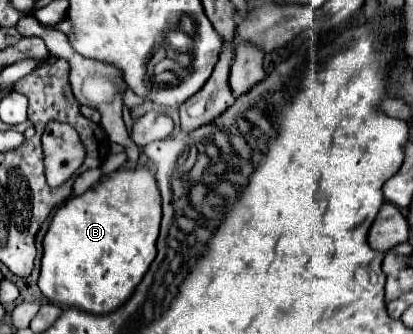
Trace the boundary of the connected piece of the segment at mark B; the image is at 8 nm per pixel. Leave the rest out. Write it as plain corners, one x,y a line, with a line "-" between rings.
122,168
108,176
102,176
98,184
100,186
90,188
82,196
70,198
52,216
42,242
44,254
38,286
42,294
58,306
74,306
92,314
108,314
130,298
130,294
150,268
152,260
156,258
162,200
156,176
150,168

